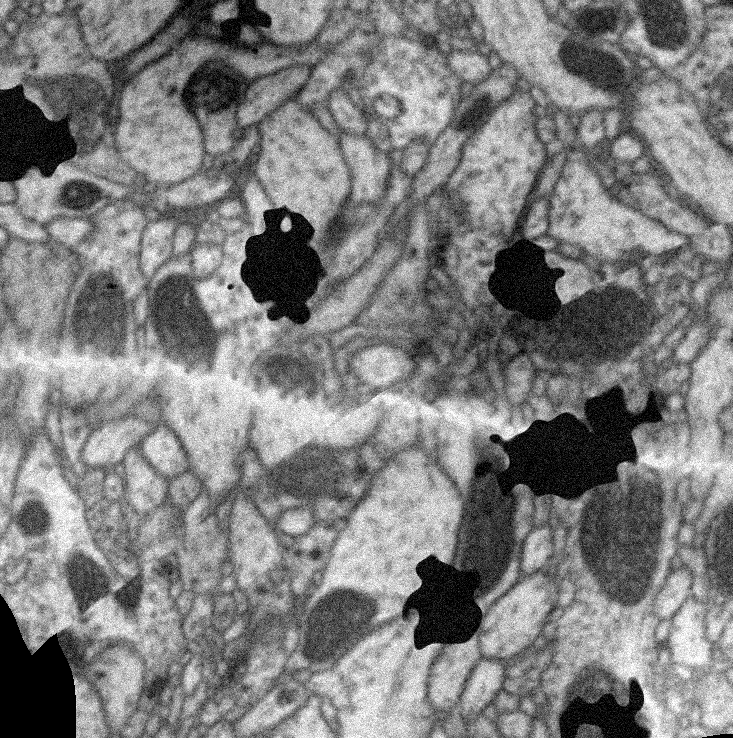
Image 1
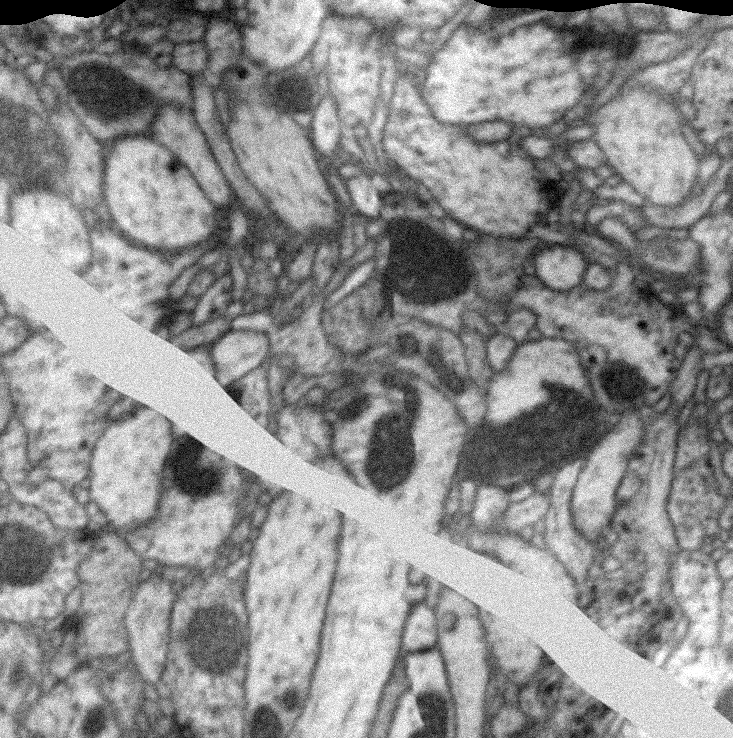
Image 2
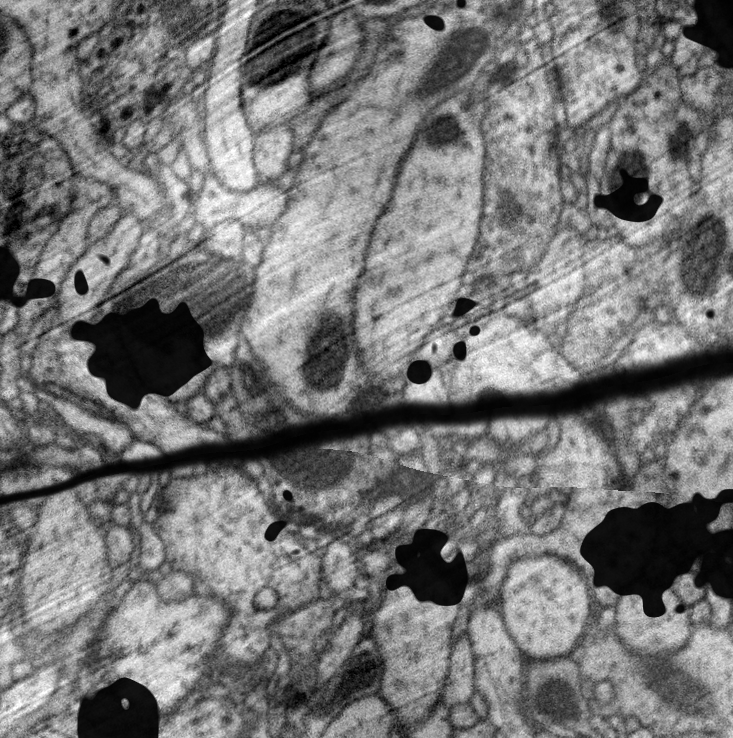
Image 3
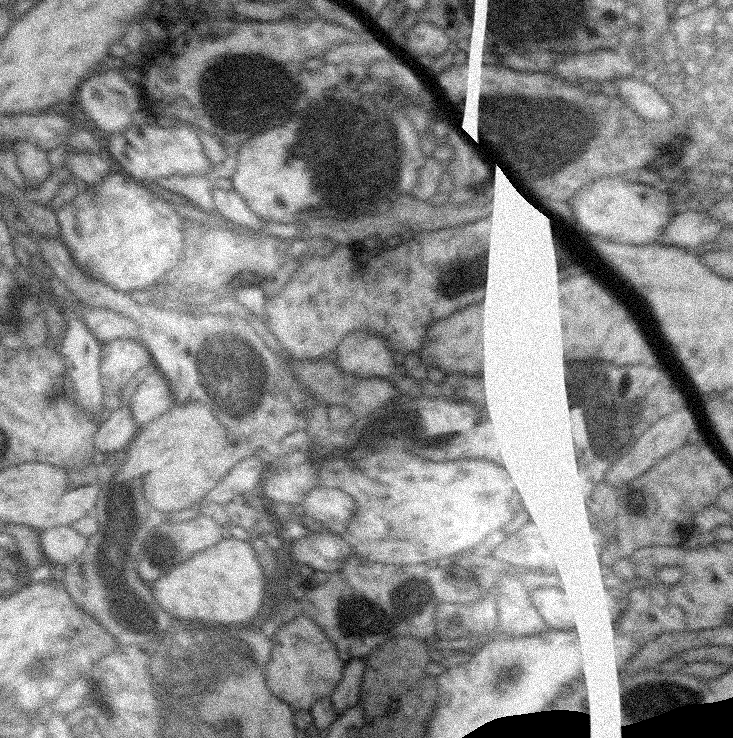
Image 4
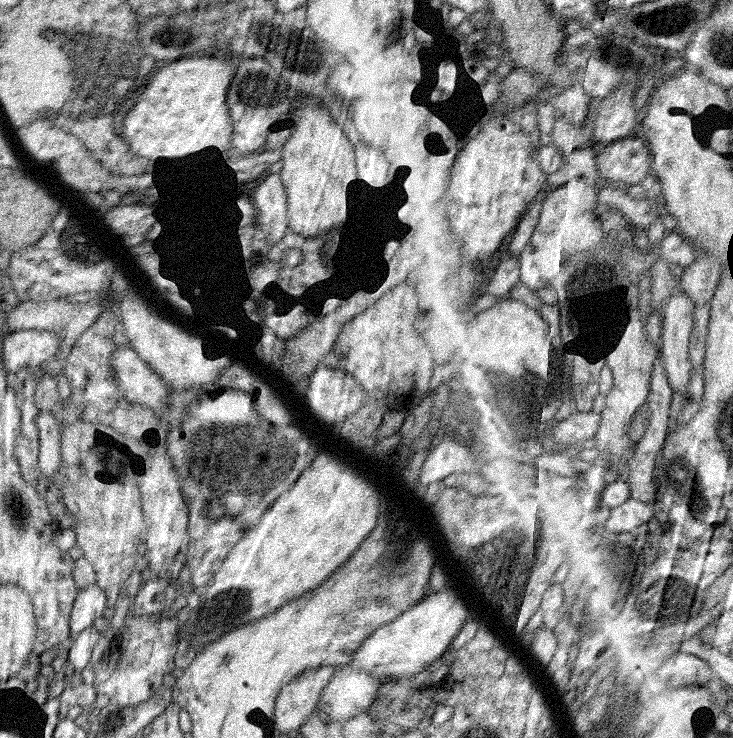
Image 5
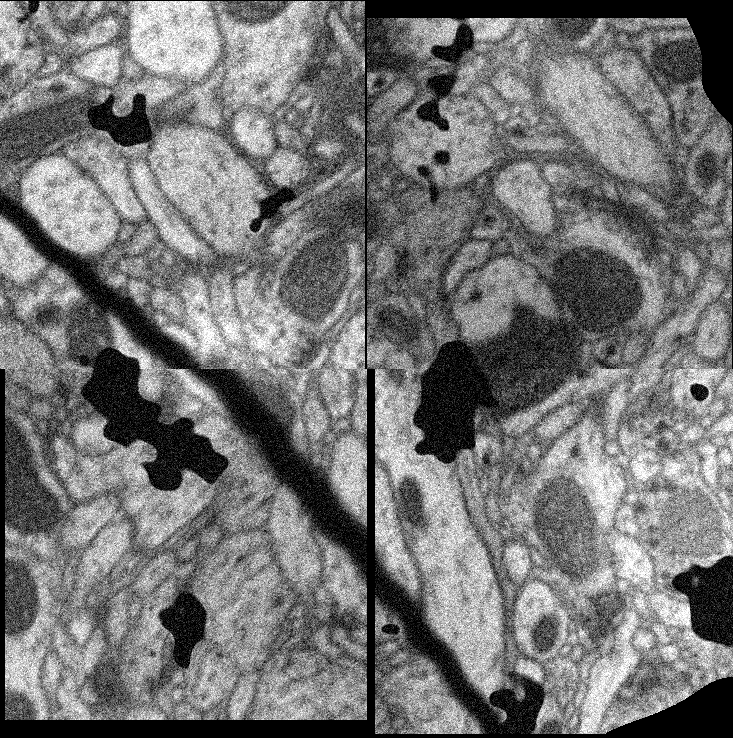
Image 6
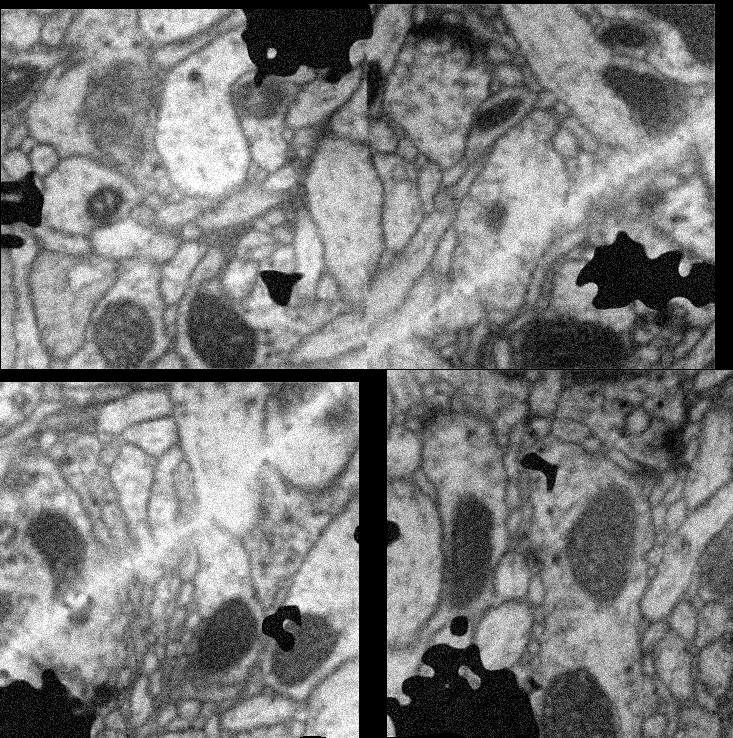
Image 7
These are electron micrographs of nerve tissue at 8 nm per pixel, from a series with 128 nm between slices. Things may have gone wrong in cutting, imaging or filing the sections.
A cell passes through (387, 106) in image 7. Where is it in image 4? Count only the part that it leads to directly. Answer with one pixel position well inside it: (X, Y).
(119, 363)

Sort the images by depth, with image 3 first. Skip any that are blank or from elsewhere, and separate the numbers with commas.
3, 2, 6, 4, 5, 1, 7

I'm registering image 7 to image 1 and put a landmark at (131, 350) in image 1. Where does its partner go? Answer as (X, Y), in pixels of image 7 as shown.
(157, 344)

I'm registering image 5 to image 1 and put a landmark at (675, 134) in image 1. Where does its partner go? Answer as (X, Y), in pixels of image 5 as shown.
(690, 150)

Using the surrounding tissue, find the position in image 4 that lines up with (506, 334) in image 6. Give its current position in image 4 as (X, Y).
(309, 172)

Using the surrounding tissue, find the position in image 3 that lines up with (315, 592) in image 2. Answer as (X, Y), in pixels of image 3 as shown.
(394, 225)

